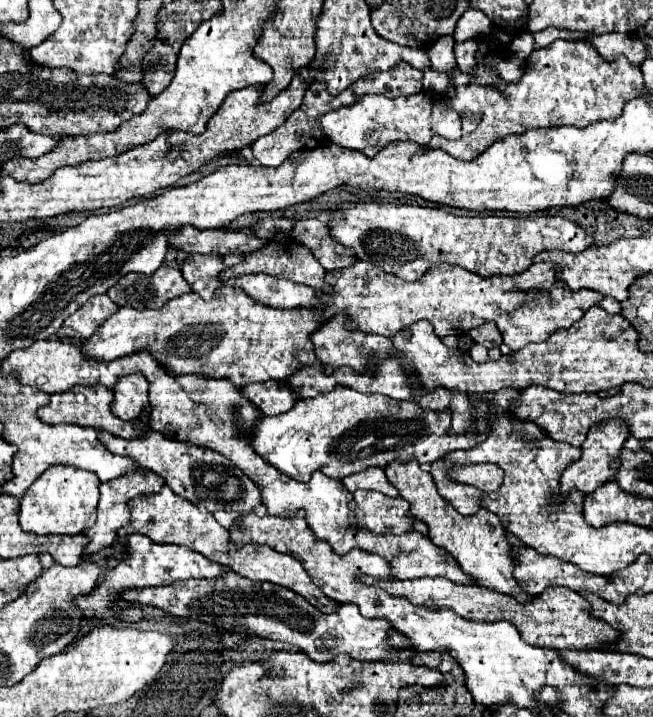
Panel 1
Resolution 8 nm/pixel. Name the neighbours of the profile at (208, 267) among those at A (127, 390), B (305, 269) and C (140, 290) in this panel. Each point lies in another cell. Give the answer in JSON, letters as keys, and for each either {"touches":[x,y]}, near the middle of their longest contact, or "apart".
{"A":"apart","B":{"touches":[219,275]},"C":{"touches":[185,279]}}

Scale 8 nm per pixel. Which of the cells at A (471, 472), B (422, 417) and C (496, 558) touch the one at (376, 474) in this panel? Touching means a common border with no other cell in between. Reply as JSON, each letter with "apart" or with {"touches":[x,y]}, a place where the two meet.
{"A":"apart","B":{"touches":[362,470]},"C":{"touches":[391,482]}}

